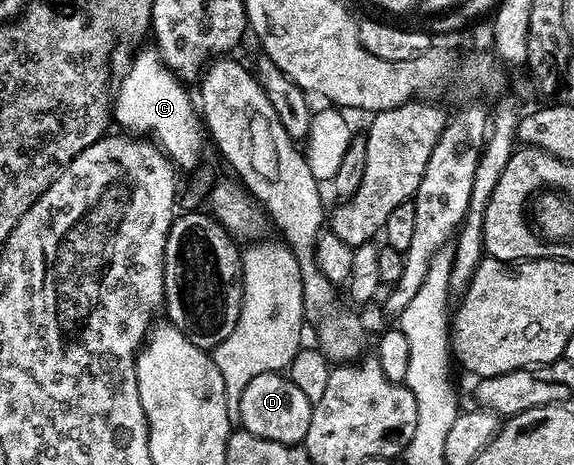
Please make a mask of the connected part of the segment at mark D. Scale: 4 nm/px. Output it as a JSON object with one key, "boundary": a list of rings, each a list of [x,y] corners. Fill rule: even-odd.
{"boundary":[[[284,373],[255,376],[247,388],[243,388],[243,396],[239,404],[239,422],[244,430],[255,436],[263,436],[267,440],[275,440],[279,444],[295,446],[304,443],[307,428],[311,424],[313,403],[303,396],[300,388]]]}

